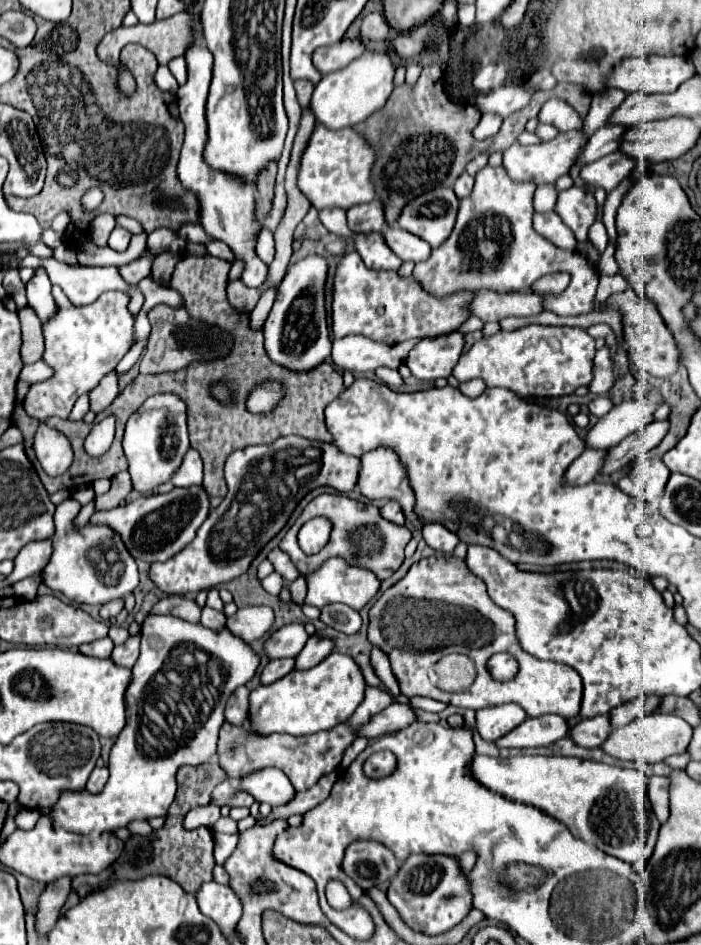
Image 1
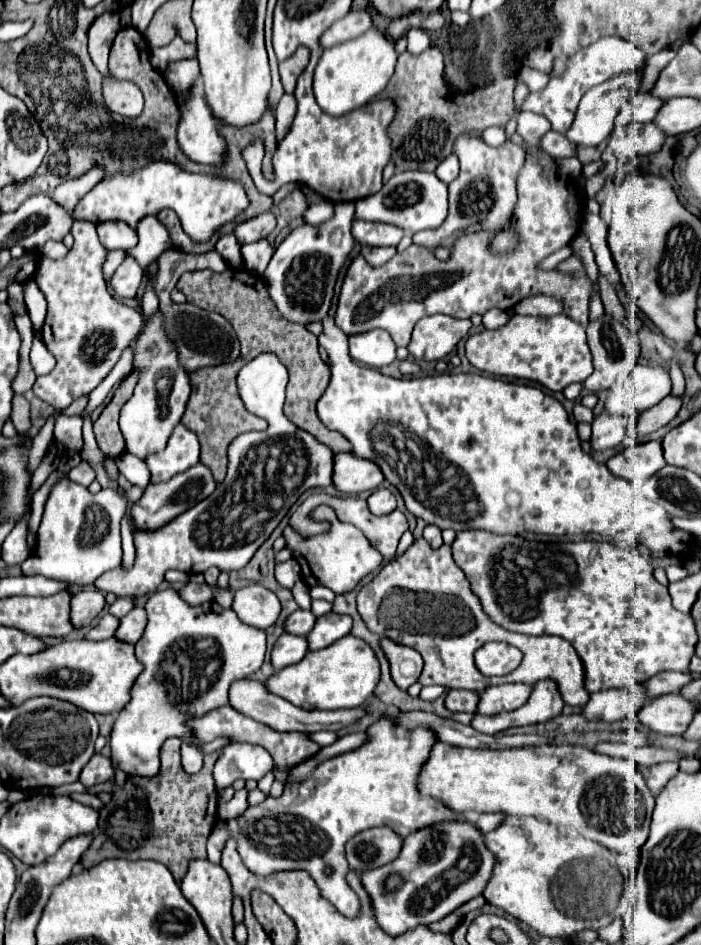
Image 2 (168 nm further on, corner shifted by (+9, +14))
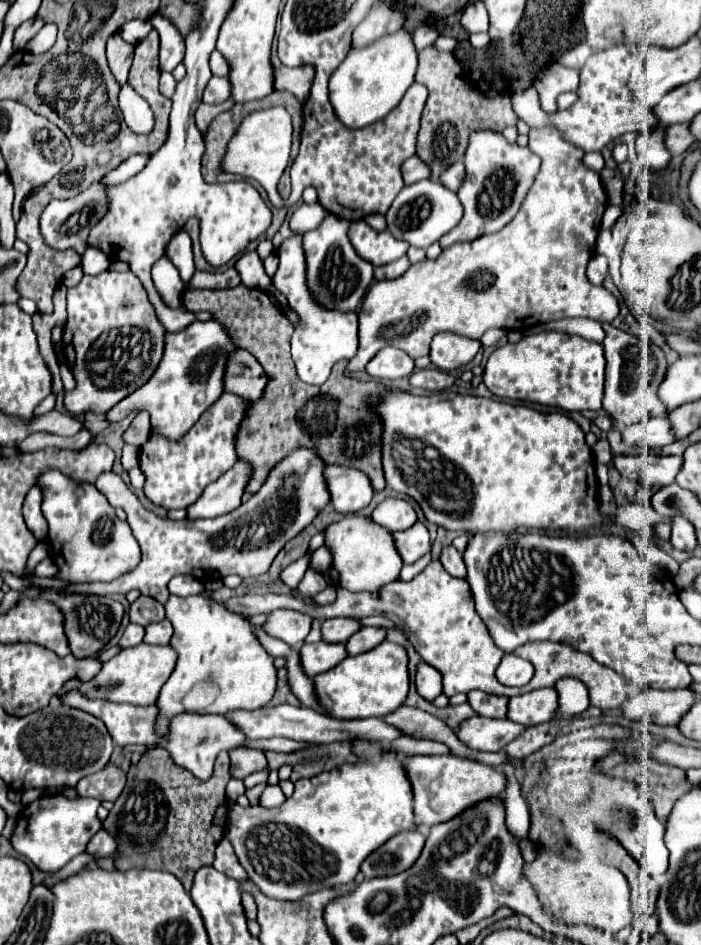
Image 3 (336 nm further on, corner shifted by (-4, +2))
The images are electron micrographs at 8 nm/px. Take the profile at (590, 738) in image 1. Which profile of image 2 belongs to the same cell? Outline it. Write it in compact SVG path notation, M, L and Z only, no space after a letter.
M634 682L628 688L610 688L594 692L590 696L590 702L584 706L582 714L588 720L616 722L622 718L634 718L638 710L646 704L646 700L646 688Z

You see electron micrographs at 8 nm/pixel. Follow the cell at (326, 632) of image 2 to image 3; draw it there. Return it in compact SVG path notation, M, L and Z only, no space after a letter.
M369 626L369 628L361 628L359 632L355 632L355 636L351 636L351 640L347 640L347 654L349 656L357 656L357 654L363 654L371 648L375 648L377 644L381 644L385 638L385 628L375 628L375 626Z

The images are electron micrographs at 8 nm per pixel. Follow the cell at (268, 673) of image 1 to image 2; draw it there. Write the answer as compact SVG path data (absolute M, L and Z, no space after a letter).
M282 634L272 650L272 666L276 670L282 670L290 664L298 664L308 652L308 640L306 636L294 636L294 634Z

